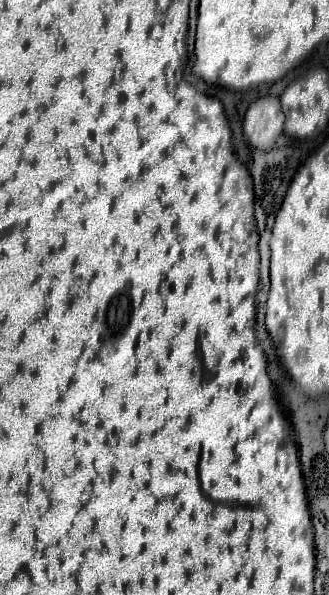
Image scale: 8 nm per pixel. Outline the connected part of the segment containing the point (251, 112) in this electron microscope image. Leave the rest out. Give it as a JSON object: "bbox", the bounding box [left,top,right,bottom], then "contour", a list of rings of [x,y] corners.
{"bbox":[243,94,285,150],"contour":[[[271,94],[261,96],[253,100],[245,112],[243,134],[251,146],[269,150],[283,132],[283,122],[285,116],[281,112],[279,98]]]}

